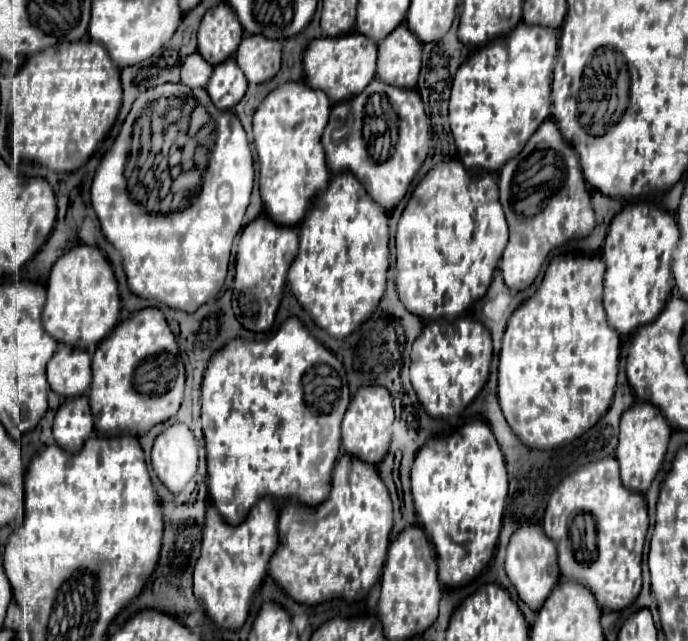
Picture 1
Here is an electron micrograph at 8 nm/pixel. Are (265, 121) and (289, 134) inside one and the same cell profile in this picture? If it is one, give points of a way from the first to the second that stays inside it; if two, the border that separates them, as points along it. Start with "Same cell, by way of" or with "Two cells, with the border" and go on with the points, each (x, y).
Same cell, by way of (278, 134)

